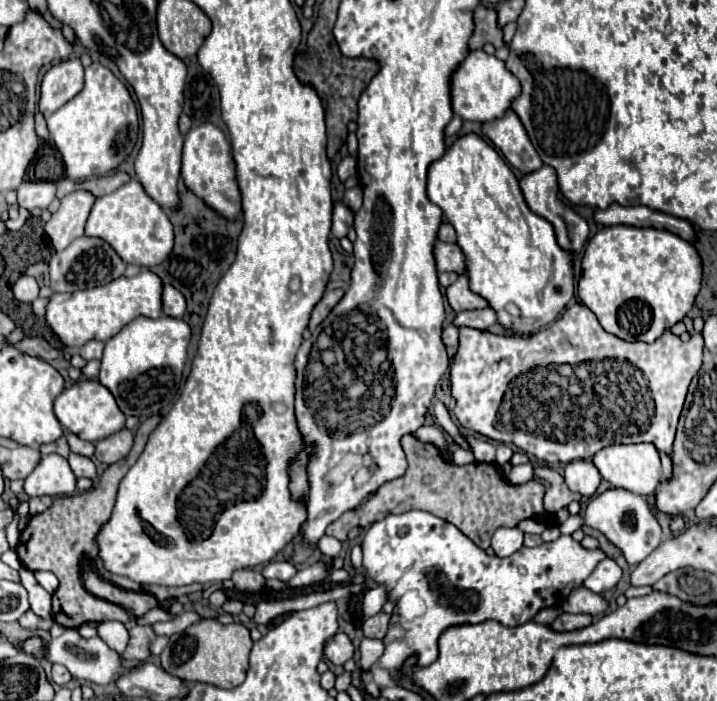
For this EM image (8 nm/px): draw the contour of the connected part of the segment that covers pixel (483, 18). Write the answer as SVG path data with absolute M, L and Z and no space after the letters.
M479 6L475 10L475 32L469 40L469 50L483 48L485 42L491 42L495 48L505 46L503 30L497 24L497 10L493 6Z

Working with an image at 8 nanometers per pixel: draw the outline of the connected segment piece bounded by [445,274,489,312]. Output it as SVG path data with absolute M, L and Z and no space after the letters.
M459 274L459 278L447 288L445 296L447 296L447 300L449 300L449 306L451 306L455 312L475 310L475 308L487 308L487 306L489 306L481 296L477 296L475 292L471 292L469 280L467 280L465 274Z

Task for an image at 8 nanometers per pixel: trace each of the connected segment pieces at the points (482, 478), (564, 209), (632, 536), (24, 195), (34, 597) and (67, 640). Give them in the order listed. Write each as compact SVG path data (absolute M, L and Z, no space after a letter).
M411 434L401 438L401 448L409 460L405 476L383 484L371 498L367 498L367 502L363 502L355 510L347 510L347 514L327 526L325 534L335 536L343 542L347 540L349 530L355 526L369 528L373 522L383 520L389 514L425 510L455 524L479 548L487 550L493 532L501 526L517 526L517 522L523 518L541 518L549 524L549 518L543 510L545 488L539 480L529 480L523 486L513 486L507 484L507 480L499 474L497 464L473 462L467 466L453 466L441 458L439 448L435 448L433 444L423 444Z
M543 166L541 170L523 176L521 190L523 190L523 196L527 200L527 206L535 214L539 214L541 218L545 218L547 222L553 224L559 246L563 250L571 252L573 254L573 260L577 260L579 254L581 254L581 250L583 250L583 246L585 246L585 242L587 242L587 238L589 238L589 226L587 226L587 222L577 212L573 212L569 206L565 206L559 200L559 186L557 186L557 174L555 174L555 170L551 166Z
M607 488L605 492L597 494L595 498L589 500L583 518L569 516L565 522L559 525L559 529L561 534L571 535L571 532L581 528L581 524L587 524L593 530L599 530L601 534L605 534L607 540L623 552L623 556L627 558L627 562L631 566L645 560L647 554L651 554L653 548L661 544L661 526L659 526L657 518L653 516L647 500L643 496L627 492L623 488Z
M23 182L17 190L19 206L33 210L33 208L47 208L55 198L55 184L53 182Z
M23 568L19 570L21 574L21 584L25 586L27 594L29 594L29 604L31 604L31 610L39 616L39 618L51 618L52 609L52 595L49 592L45 592L39 582L35 580L33 572Z
M67 630L59 638L51 638L51 640L43 640L41 636L25 638L17 644L17 650L25 654L33 654L35 658L49 660L51 664L63 664L77 680L85 680L93 684L109 684L123 674L123 666L117 652L113 652L101 638L83 638L75 630Z

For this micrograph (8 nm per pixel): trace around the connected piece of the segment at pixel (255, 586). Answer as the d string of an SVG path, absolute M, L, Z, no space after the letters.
M237 570L235 588L241 592L259 592L265 586L265 578L259 570Z

